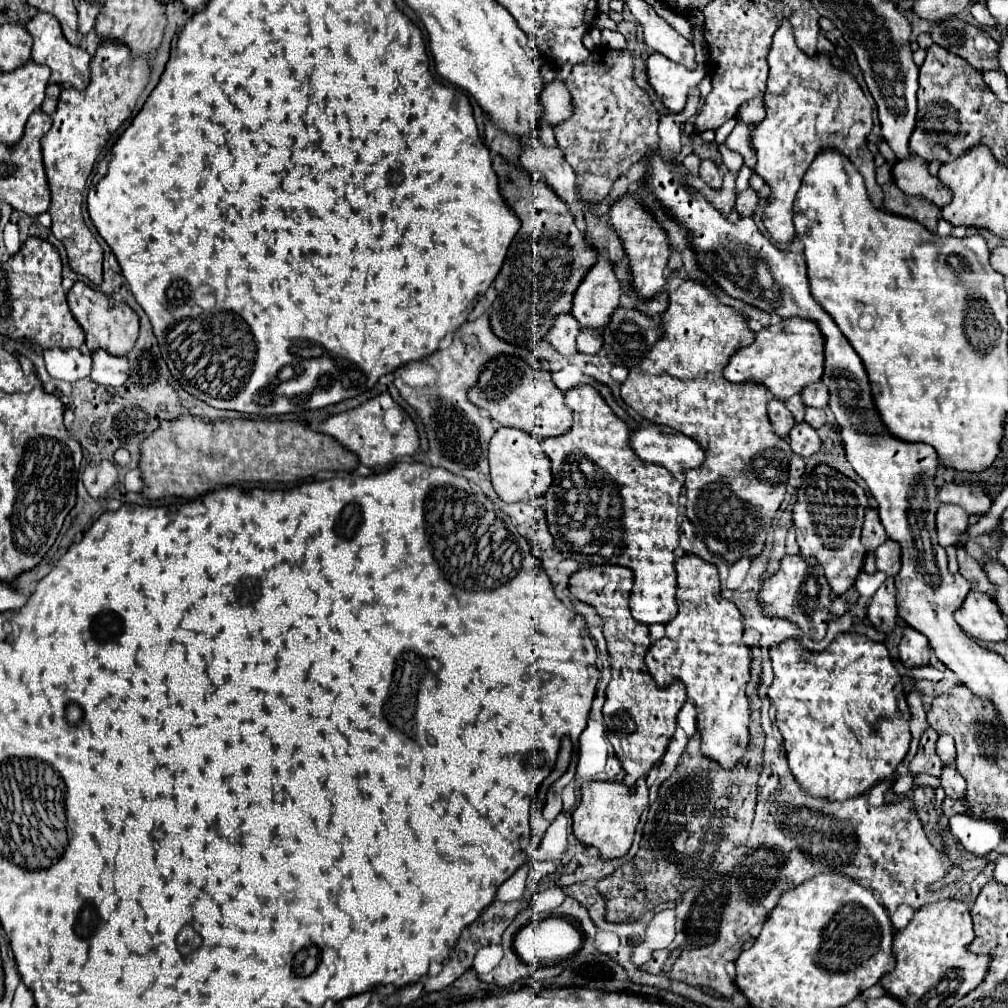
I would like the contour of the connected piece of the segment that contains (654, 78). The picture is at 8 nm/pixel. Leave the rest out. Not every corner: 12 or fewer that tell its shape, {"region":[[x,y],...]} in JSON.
{"region":[[693,24],[697,66],[653,52],[647,76],[669,112],[685,108],[689,90],[709,72],[705,24]]}

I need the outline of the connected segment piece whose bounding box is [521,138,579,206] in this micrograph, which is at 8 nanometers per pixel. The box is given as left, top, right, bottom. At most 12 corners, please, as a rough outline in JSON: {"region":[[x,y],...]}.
{"region":[[527,140],[521,164],[569,206],[579,202],[575,172],[559,146]]}

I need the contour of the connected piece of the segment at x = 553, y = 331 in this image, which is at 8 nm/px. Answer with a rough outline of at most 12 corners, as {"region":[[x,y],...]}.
{"region":[[557,314],[547,340],[565,356],[577,352],[579,322]]}

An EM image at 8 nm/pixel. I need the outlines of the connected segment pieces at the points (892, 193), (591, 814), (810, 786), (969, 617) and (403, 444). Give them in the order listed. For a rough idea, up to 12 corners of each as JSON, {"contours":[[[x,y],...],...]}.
{"contours":[[[895,182],[883,186],[883,208],[913,218],[935,232],[939,210],[921,196],[907,196]],[[583,782],[573,834],[621,858],[647,808],[647,784]],[[887,646],[769,650],[789,768],[847,800],[891,780],[911,708]],[[971,590],[955,612],[975,640],[1001,642],[1007,622],[995,600]],[[389,392],[323,422],[321,432],[375,468],[413,456],[411,418],[397,434],[383,424]]]}

